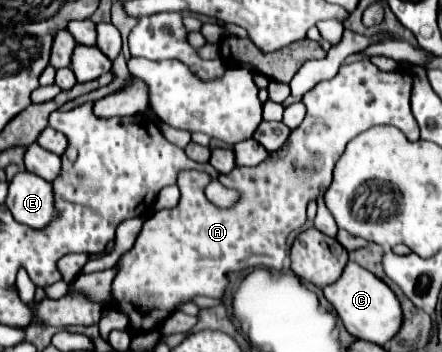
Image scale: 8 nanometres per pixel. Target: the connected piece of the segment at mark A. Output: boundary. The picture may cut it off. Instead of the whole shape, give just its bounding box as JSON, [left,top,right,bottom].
[31,58,419,334]

